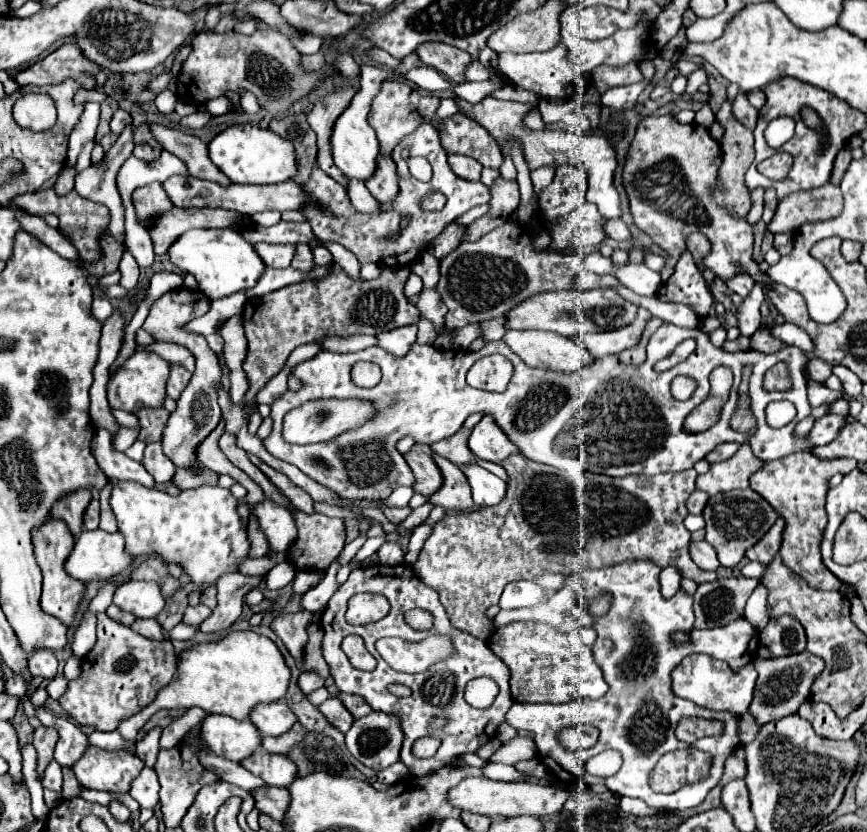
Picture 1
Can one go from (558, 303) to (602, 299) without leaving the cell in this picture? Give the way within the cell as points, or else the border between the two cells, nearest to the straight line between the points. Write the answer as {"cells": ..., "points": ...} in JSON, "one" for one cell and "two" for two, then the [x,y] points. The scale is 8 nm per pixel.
{"cells":"one","points":[[580,297]]}

